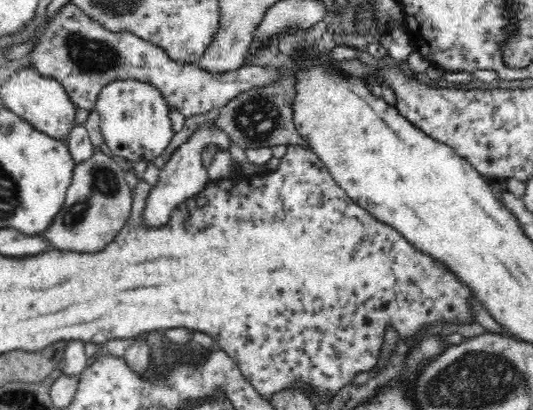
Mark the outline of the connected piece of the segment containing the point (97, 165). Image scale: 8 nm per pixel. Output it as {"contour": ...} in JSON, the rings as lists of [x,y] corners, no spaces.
{"contour":[[[98,148],[94,153],[80,161],[75,167],[72,186],[67,190],[65,203],[62,209],[54,217],[52,225],[39,237],[47,241],[51,247],[60,251],[74,253],[98,253],[106,245],[114,241],[116,235],[124,228],[132,208],[132,190],[125,181],[126,167],[121,167],[111,156],[105,155]]]}

